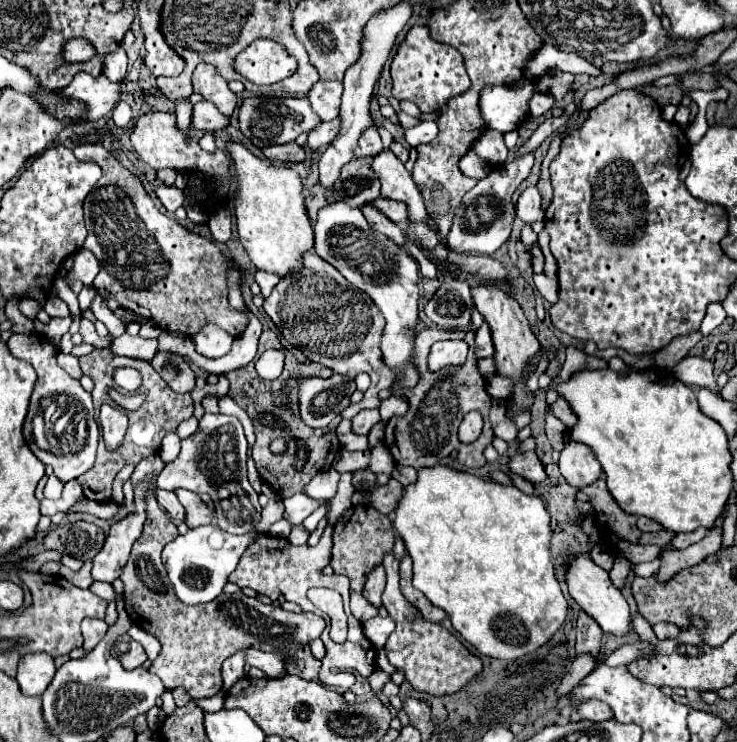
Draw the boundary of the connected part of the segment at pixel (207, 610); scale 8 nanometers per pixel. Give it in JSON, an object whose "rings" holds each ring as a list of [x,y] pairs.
{"rings":[[[151,455],[143,459],[133,475],[131,485],[137,485],[139,481],[151,479],[151,487],[147,491],[147,519],[143,525],[141,537],[135,541],[131,549],[131,557],[125,565],[125,571],[121,575],[121,581],[125,585],[125,611],[129,613],[131,621],[141,627],[143,631],[155,635],[163,649],[159,657],[149,667],[151,673],[159,675],[161,681],[175,689],[185,687],[187,693],[193,699],[213,697],[221,691],[223,679],[221,679],[221,665],[231,653],[247,647],[257,647],[261,643],[269,643],[275,649],[283,649],[285,643],[309,643],[321,635],[325,629],[323,619],[315,617],[313,613],[289,613],[283,611],[279,605],[265,605],[259,599],[251,599],[247,595],[239,593],[221,593],[215,601],[203,603],[203,605],[183,605],[167,579],[167,571],[161,563],[161,551],[165,543],[173,541],[179,533],[173,521],[167,517],[167,513],[159,507],[155,499],[155,479],[159,477],[163,469],[163,461],[159,455]]]}

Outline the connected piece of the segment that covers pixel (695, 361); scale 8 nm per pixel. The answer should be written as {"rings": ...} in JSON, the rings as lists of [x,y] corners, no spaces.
{"rings":[[[687,355],[675,365],[675,377],[683,381],[685,385],[697,385],[697,387],[709,387],[715,393],[719,393],[717,381],[713,377],[713,361]]]}

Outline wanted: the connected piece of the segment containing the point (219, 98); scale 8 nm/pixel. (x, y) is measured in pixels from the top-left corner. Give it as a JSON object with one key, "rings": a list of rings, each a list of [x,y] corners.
{"rings":[[[197,65],[197,69],[193,71],[193,91],[201,93],[207,101],[215,103],[215,107],[225,117],[231,117],[237,107],[237,95],[227,87],[227,81],[219,77],[215,65]]]}

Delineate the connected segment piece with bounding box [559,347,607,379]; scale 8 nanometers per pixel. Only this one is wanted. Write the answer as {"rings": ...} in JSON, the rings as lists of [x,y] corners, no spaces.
{"rings":[[[569,347],[567,349],[567,359],[565,359],[565,365],[563,369],[559,371],[559,379],[567,379],[569,375],[573,375],[575,371],[579,369],[605,369],[607,363],[599,357],[591,357],[587,353],[583,353],[581,349],[577,347]]]}

